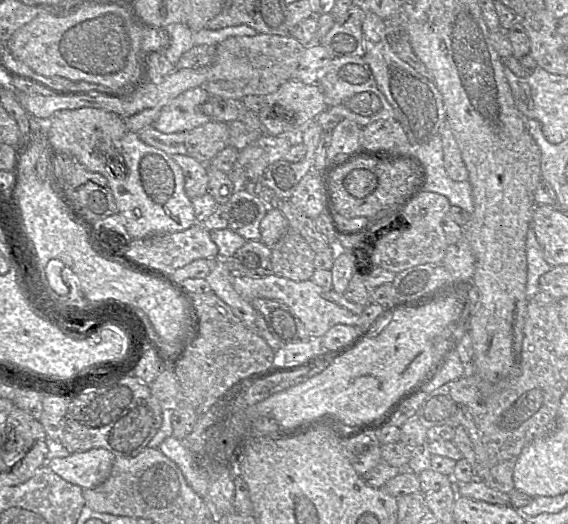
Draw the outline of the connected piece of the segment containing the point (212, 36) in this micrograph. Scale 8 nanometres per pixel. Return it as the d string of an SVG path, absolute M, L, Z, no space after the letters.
M180 22L169 28L169 43L164 52L174 65L180 57L194 45L218 45L233 36L255 36L256 30L247 25L225 27L218 30L203 28L193 32L185 23Z

